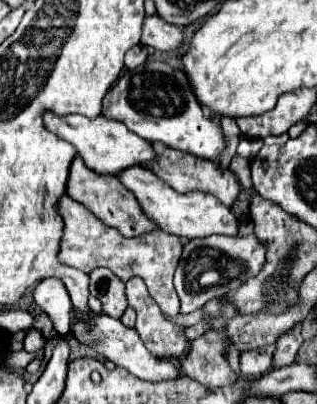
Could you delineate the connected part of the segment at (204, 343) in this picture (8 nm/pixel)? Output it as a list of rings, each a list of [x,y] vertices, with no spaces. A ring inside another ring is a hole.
[[[209,330],[201,338],[193,340],[191,350],[183,358],[185,376],[199,380],[205,386],[227,386],[233,384],[239,376],[233,372],[225,360],[223,336]]]

